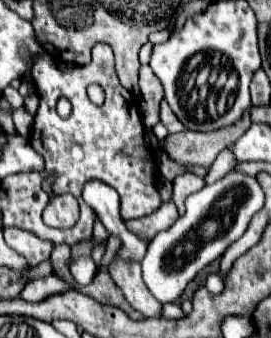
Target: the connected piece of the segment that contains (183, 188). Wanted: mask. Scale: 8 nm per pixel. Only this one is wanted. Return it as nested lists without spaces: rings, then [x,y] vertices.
[[[186,170],[186,172],[182,172],[182,174],[178,174],[174,178],[174,182],[172,182],[172,186],[174,186],[172,200],[174,200],[174,204],[176,204],[176,208],[178,208],[180,214],[184,212],[184,200],[186,200],[186,196],[190,196],[192,192],[202,190],[204,184],[206,184],[204,176],[198,176],[198,174],[190,172],[190,170]]]

